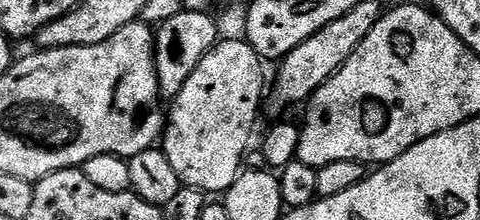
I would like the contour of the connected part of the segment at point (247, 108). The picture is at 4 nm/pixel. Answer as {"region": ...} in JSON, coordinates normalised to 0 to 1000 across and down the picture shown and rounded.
{"region":[[[498,177],[500,186],[467,186],[460,182],[448,214],[435,232],[421,268],[421,286],[413,286],[413,305],[404,305],[404,341],[396,341],[396,359],[388,359],[388,395],[379,395],[379,414],[371,414],[371,432],[356,464],[358,514],[348,518],[346,582],[338,609],[338,673],[346,723],[354,723],[354,745],[363,755],[363,782],[371,795],[377,845],[394,859],[417,859],[429,886],[465,886],[473,877],[475,859],[488,832],[488,814],[504,782],[508,750],[508,705],[517,691],[525,641],[525,582],[533,568],[533,509],[544,509],[546,464],[554,441],[554,377],[550,395],[550,309],[552,282],[529,232],[529,214],[521,214],[515,182]]]}

